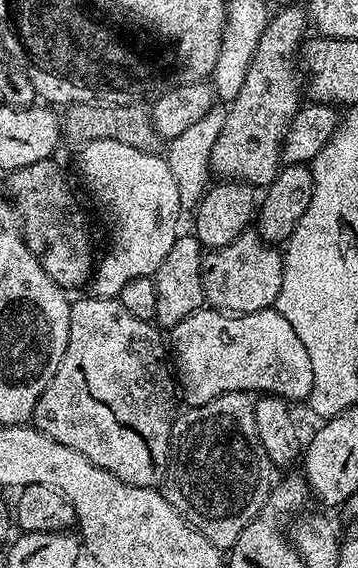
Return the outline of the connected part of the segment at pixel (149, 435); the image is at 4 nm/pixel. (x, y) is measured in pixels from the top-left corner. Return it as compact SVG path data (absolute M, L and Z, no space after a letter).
M94 295L86 296L80 301L77 299L71 301L69 343L65 347L65 355L61 355L61 363L57 367L53 379L49 379L49 387L45 387L45 391L37 399L33 418L34 428L40 429L41 432L53 439L57 439L57 443L65 443L65 447L73 447L73 451L81 451L81 455L85 455L97 467L117 475L117 479L121 479L125 483L137 487L149 487L150 489L162 486L163 476L167 474L167 456L171 450L171 429L175 426L177 416L177 408L175 409L177 385L173 380L172 370L169 368L168 346L165 344L164 338L163 341L159 338L160 330L152 322L137 319L137 315L129 315L129 311L125 311L125 307L117 299Z

